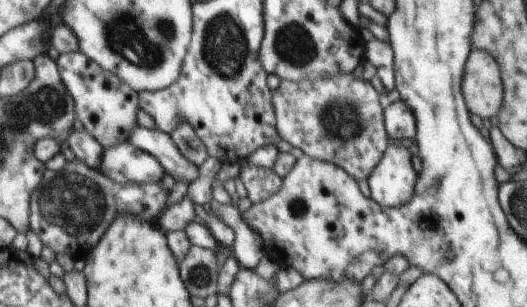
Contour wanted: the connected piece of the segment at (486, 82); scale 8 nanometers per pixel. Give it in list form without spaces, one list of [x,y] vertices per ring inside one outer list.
[[[472,49],[461,84],[466,106],[472,115],[491,120],[503,103],[503,82],[498,63],[482,49]]]

